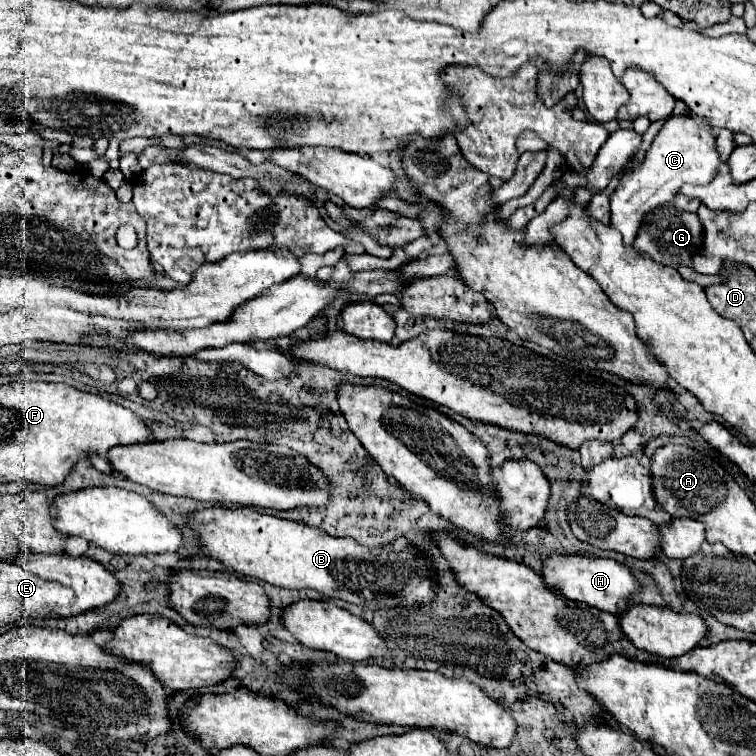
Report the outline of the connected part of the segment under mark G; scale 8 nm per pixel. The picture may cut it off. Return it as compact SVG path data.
M663 204L651 212L645 214L643 224L635 236L633 248L645 252L651 260L657 260L663 266L679 268L679 266L691 266L695 254L699 256L703 248L703 226L697 216L697 212L685 212L679 210L673 204Z

